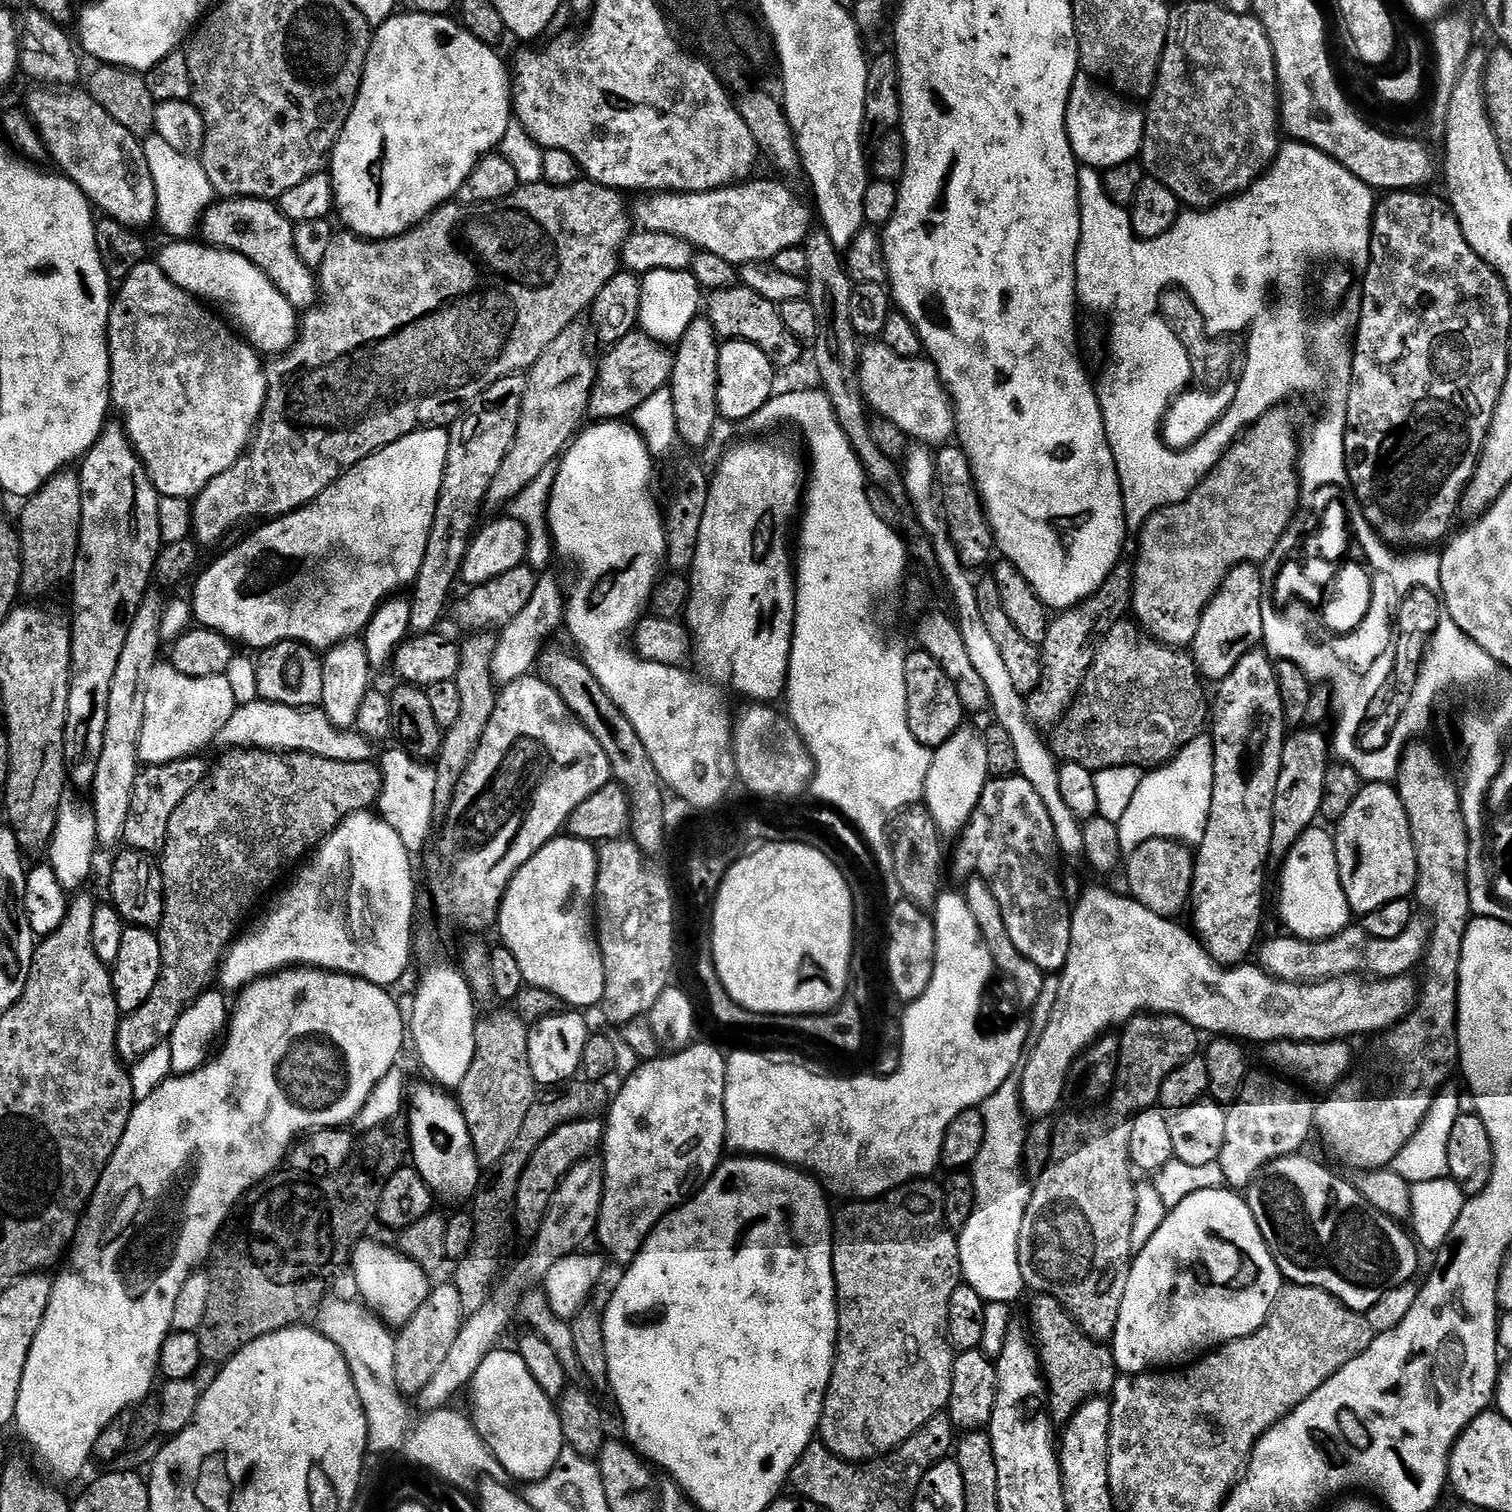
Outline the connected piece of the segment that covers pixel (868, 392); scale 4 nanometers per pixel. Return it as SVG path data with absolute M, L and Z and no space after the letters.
M883 342L867 344L870 345L863 347L859 353L857 369L858 387L865 405L871 411L873 409L881 421L892 423L918 443L931 448L947 445L955 437L956 420L950 395L940 381L935 364L927 358L900 356Z

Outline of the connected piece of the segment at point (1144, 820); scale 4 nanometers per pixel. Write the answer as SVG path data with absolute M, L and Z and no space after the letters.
M1198 734L1192 737L1168 764L1149 771L1138 786L1138 790L1134 792L1125 814L1122 815L1117 824L1120 838L1127 840L1127 843L1129 840L1131 847L1136 847L1154 839L1170 839L1183 844L1197 843L1203 836L1211 810L1214 782L1213 758L1211 735L1204 734L1204 736L1200 736Z

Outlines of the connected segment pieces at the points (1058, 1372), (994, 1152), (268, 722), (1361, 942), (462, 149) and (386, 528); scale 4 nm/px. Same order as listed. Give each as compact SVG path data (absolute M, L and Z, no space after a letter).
M1044 1294L1032 1308L1042 1371L1050 1389L1050 1412L1053 1417L1070 1418L1084 1403L1097 1394L1111 1393L1118 1379L1116 1360L1107 1343L1094 1340L1080 1328L1071 1312L1052 1294Z
M1015 1079L1004 1083L989 1100L984 1101L982 1113L984 1145L970 1168L976 1205L974 1214L970 1214L970 1222L958 1232L960 1270L963 1283L972 1287L985 1302L1012 1306L1023 1294L1026 1281L1024 1267L1020 1264L1020 1231L1030 1195L1030 1184L1022 1167L1026 1124L1020 1121L1019 1083Z
M253 700L239 705L215 737L215 743L225 748L240 750L312 753L332 761L354 761L363 763L371 759L371 745L367 739L354 730L334 726L322 708L299 709Z
M1413 922L1398 938L1372 938L1360 926L1349 926L1328 940L1301 941L1293 936L1266 943L1260 950L1261 967L1284 982L1315 983L1331 978L1365 976L1387 979L1409 973L1423 959L1428 945L1427 923Z
M413 12L394 14L385 24L375 29L372 37L372 49L366 62L366 70L362 78L362 86L358 98L354 101L354 110L350 110L350 118L346 118L346 126L338 138L330 157L330 175L336 188L336 205L338 216L344 219L343 227L367 234L372 238L395 236L420 221L425 220L435 208L447 204L459 193L481 157L489 155L504 139L508 125L514 120L514 84L510 72L504 69L500 56L491 44L484 44L466 29L459 19L451 20L448 14L434 12Z
M421 427L419 432L411 432L406 438L370 454L350 470L341 472L338 479L317 500L311 500L304 508L299 508L289 516L272 518L261 523L264 525L253 536L246 537L237 548L232 548L225 556L218 557L200 577L199 575L195 577L196 589L193 590L192 596L190 595L195 619L203 627L221 632L237 645L249 644L250 647L256 648L255 650L272 648L275 644L287 640L296 640L299 644L306 644L309 648L317 650L329 650L353 634L363 633L377 608L386 598L399 593L399 588L404 588L407 584L408 587L415 585L416 579L419 578L423 558L426 557L427 540L434 526L436 507L448 475L448 455L452 453L454 447L453 437L448 437L448 432L447 427Z

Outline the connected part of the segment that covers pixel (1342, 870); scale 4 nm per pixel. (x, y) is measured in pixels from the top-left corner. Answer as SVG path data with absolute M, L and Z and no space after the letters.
M1343 816L1334 828L1336 842L1336 861L1338 874L1342 882L1342 890L1348 899L1348 907L1353 913L1363 914L1370 910L1378 910L1378 906L1386 906L1386 902L1403 900L1413 895L1416 887L1416 851L1414 838L1410 830L1410 822L1404 823L1404 840L1392 840L1392 832L1398 828L1402 816Z

